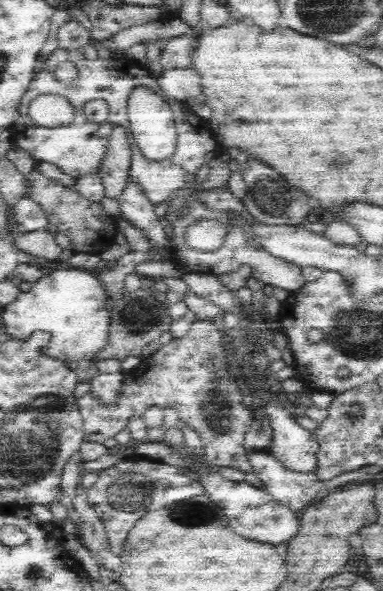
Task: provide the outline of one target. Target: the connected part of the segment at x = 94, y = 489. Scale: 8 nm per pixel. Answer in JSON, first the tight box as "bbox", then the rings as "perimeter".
{"bbox":[87,458,205,556],"perimeter":[[[133,458],[131,462],[117,462],[115,466],[101,470],[97,482],[89,488],[87,506],[103,520],[107,532],[107,546],[113,556],[121,556],[123,542],[147,512],[165,508],[167,504],[177,504],[179,500],[191,500],[205,494],[201,482],[191,480],[183,470],[171,464],[161,464],[147,458]]]}

